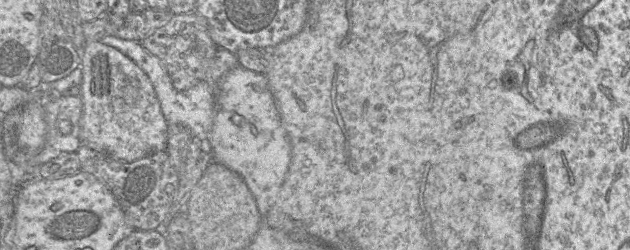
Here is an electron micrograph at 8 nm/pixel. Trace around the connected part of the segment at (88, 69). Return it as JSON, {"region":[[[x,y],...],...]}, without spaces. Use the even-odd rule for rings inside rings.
{"region":[[[90,41],[83,47],[80,67],[83,110],[79,135],[82,145],[122,162],[165,151],[168,123],[149,78],[134,61],[111,46]]]}

